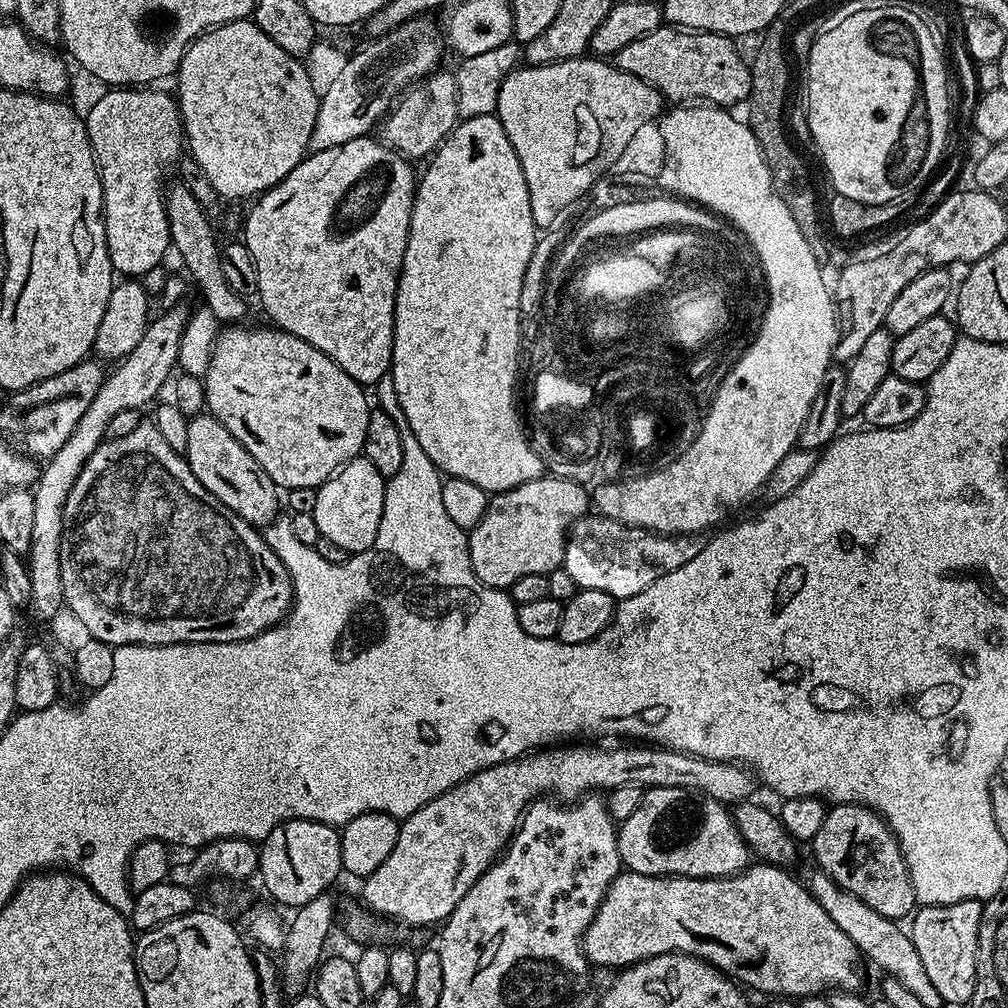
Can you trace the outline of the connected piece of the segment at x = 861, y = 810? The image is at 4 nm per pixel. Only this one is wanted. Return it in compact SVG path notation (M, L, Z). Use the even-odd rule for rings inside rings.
M863 804L829 807L818 834L814 834L810 841L810 848L819 871L828 875L842 890L856 895L878 914L900 922L904 915L907 917L917 907L914 886L909 884L910 874L900 843L896 841L888 823L871 808L865 808Z

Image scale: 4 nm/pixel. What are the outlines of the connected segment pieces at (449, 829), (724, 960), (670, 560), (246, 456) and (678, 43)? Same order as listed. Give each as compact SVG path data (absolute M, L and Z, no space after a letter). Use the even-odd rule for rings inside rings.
M552 746L547 750L536 750L531 754L525 754L518 760L508 760L504 764L495 764L489 768L484 768L481 772L475 772L472 776L467 776L462 782L458 782L450 790L446 790L442 794L438 794L438 798L434 798L430 802L426 802L426 806L422 806L418 810L414 810L414 814L403 817L400 829L398 830L398 842L394 842L394 850L390 850L390 858L386 858L386 862L382 862L382 866L378 866L378 870L374 870L374 874L363 877L364 884L363 903L369 912L380 918L387 918L389 921L401 920L404 924L436 924L448 919L449 914L454 910L454 906L458 906L458 902L462 902L462 898L466 894L466 890L470 890L470 886L474 886L474 882L478 882L478 878L482 878L482 874L496 860L508 846L508 841L516 833L516 827L520 825L520 817L527 810L528 805L534 800L541 798L555 798L560 802L575 802L589 794L599 793L600 788L611 790L618 786L626 786L627 784L639 784L641 788L647 790L650 788L681 788L682 790L690 790L691 792L701 792L703 796L714 798L720 804L725 806L731 805L733 802L747 801L752 791L758 788L758 780L751 768L742 764L727 764L721 760L707 760L701 756L691 756L685 752L676 752L673 748L662 748L659 746L636 746L640 748L556 748L560 746Z
M765 862L753 863L742 872L736 872L732 876L719 876L718 878L647 876L646 874L621 870L606 890L606 894L598 906L598 914L594 914L594 922L590 922L590 926L584 931L582 937L584 956L589 965L596 967L597 964L600 968L623 970L629 968L632 964L637 964L639 960L654 958L671 952L684 952L688 956L696 956L699 960L708 961L708 963L720 969L725 976L743 985L745 989L754 988L758 992L769 992L769 997L772 998L816 998L829 990L859 989L860 972L856 969L857 948L852 944L850 938L834 924L834 920L826 914L826 911L823 910L818 900L812 896L808 888L801 882L799 884L790 872L783 867Z
M585 514L572 523L562 567L566 570L566 574L570 574L570 578L574 578L577 589L606 590L606 594L610 594L613 600L619 602L634 594L642 594L642 590L646 590L650 582L658 582L662 574L670 574L670 570L686 566L690 558L698 558L705 543L705 537L700 534L661 536L659 532L647 532L645 528L630 528L626 524L619 524L618 521L599 514Z
M201 414L189 419L186 450L183 455L194 478L198 478L198 482L202 482L202 486L206 486L206 490L214 494L218 502L222 502L222 506L234 510L238 518L242 518L253 528L263 529L281 515L281 489L276 487L270 474L266 474L266 470L258 466L258 462L248 453L246 446L242 446L242 442L238 442L238 438L234 438L234 434L230 434L230 430L226 430L226 426L218 422L218 418L210 414Z
M662 26L618 50L614 63L626 74L654 86L668 102L703 102L708 106L743 105L752 89L752 70L733 41L716 32Z

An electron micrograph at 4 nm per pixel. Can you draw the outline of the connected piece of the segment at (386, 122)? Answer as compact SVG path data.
M437 70L431 76L425 76L423 80L413 84L395 101L394 107L379 125L378 132L381 132L379 135L383 143L409 161L416 162L419 156L431 157L458 123L456 78L451 71L444 71Z

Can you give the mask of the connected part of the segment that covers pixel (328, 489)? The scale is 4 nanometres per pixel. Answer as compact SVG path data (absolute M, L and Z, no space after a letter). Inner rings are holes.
M363 454L346 462L316 489L316 501L312 517L318 522L318 530L323 539L335 542L350 554L364 552L374 546L374 538L378 538L378 526L384 513L384 485L386 478L378 474Z

